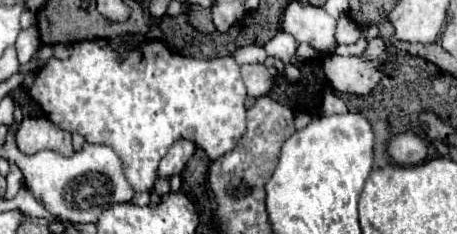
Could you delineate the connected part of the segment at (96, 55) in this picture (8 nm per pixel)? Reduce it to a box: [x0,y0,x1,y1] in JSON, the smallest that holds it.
[30,38,246,192]

